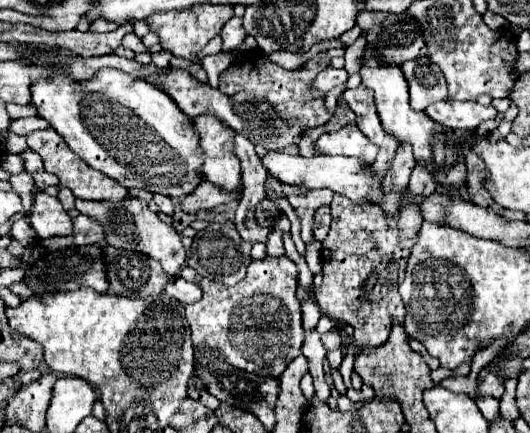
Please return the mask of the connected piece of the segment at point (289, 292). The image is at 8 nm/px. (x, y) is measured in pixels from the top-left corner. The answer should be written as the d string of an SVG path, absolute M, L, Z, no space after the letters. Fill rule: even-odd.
M265 257L263 261L253 261L247 269L247 277L233 287L205 277L201 279L191 267L183 267L181 277L199 283L203 289L203 297L197 303L187 305L187 321L195 345L205 343L209 349L221 353L229 365L275 379L301 355L301 307L295 297L297 265L289 257Z

